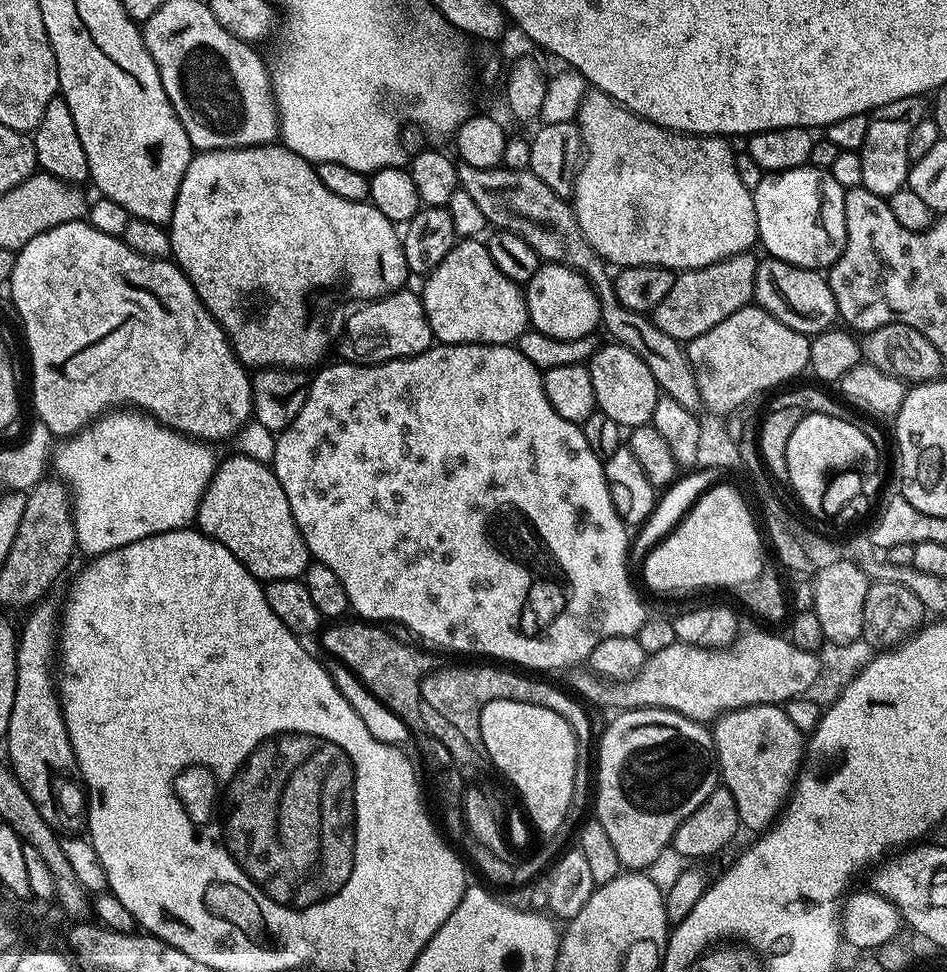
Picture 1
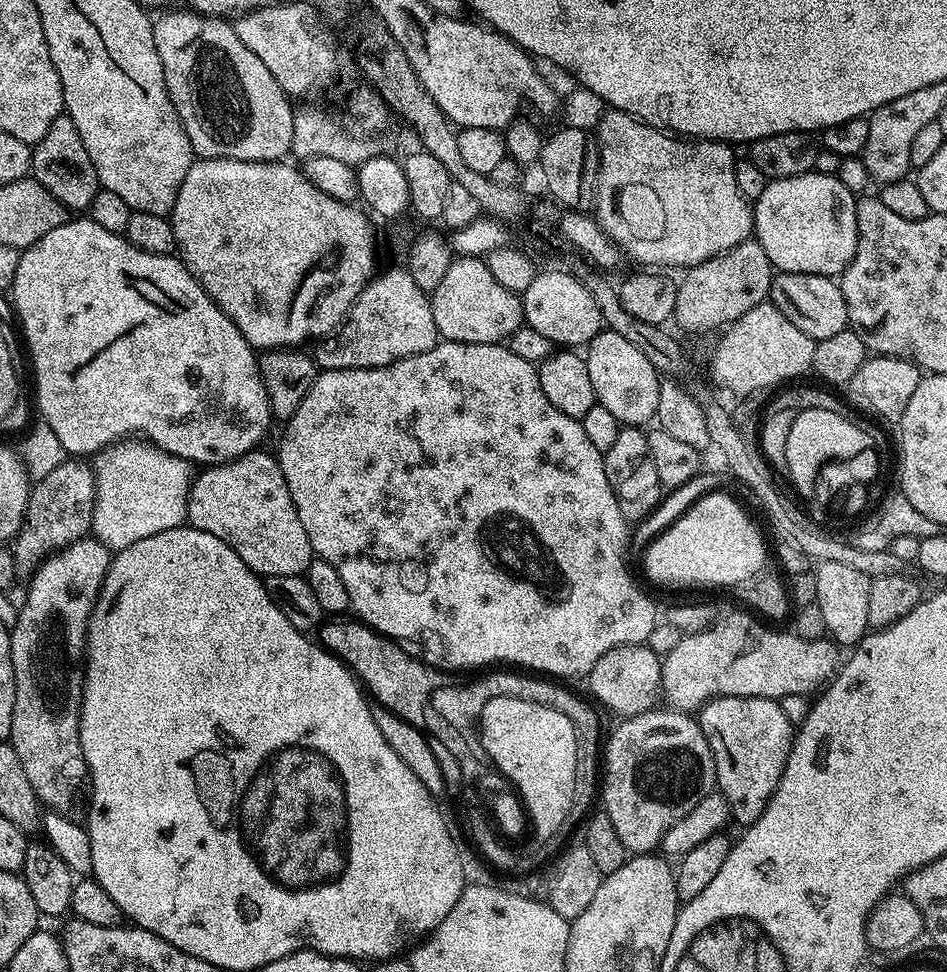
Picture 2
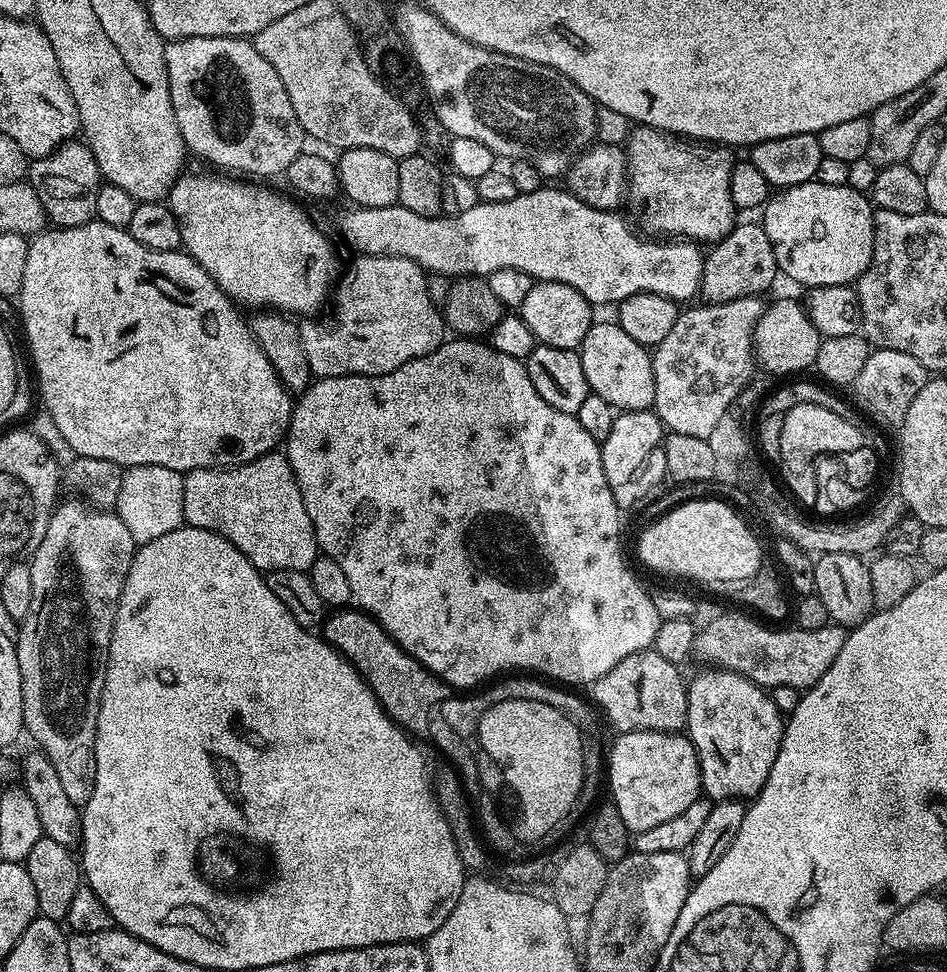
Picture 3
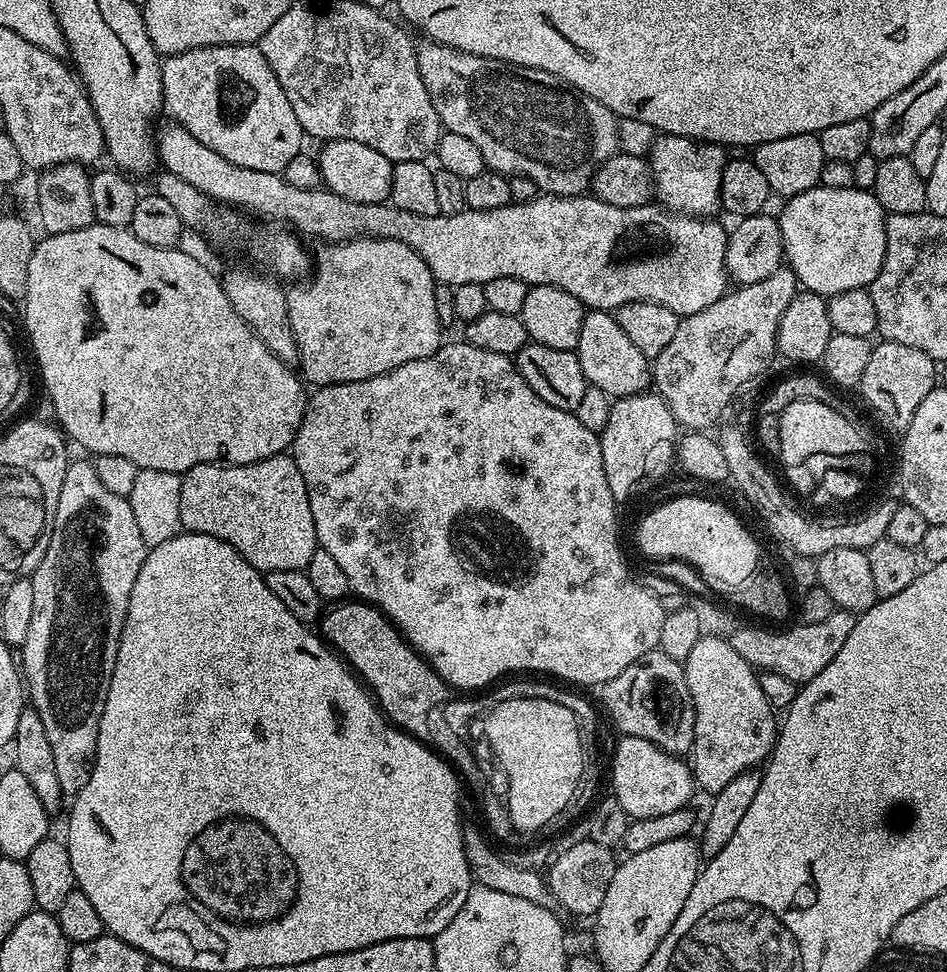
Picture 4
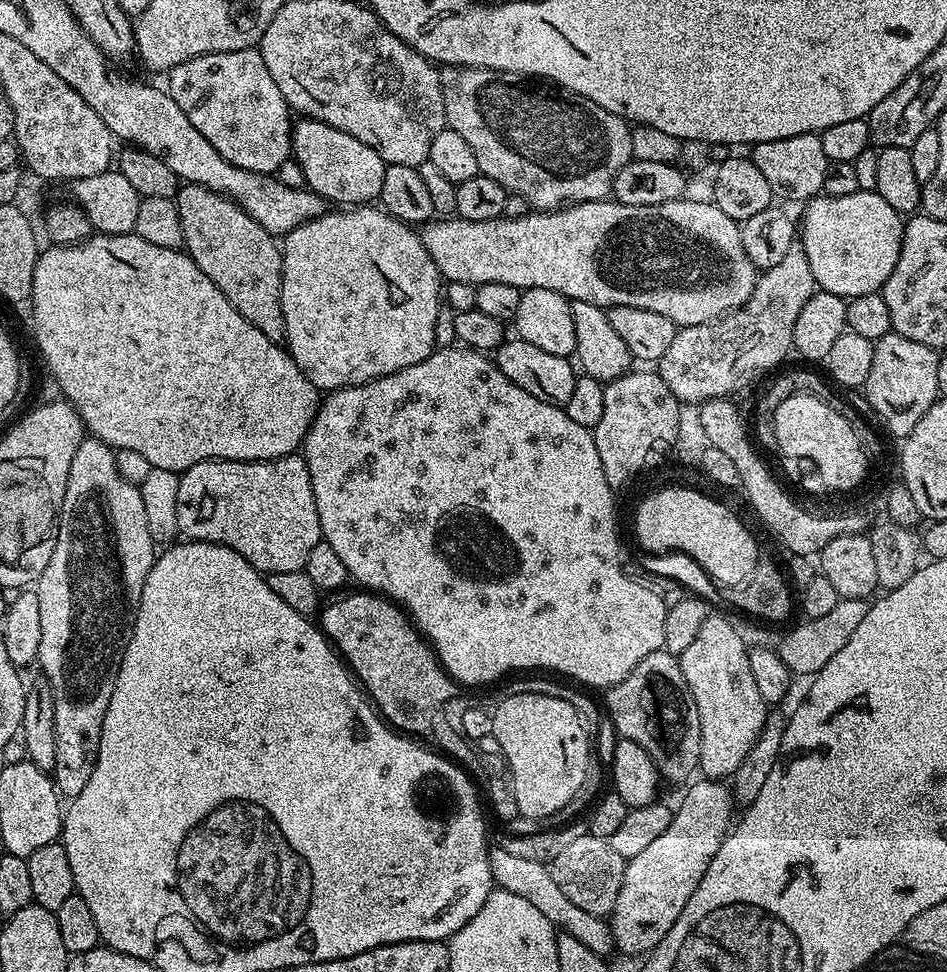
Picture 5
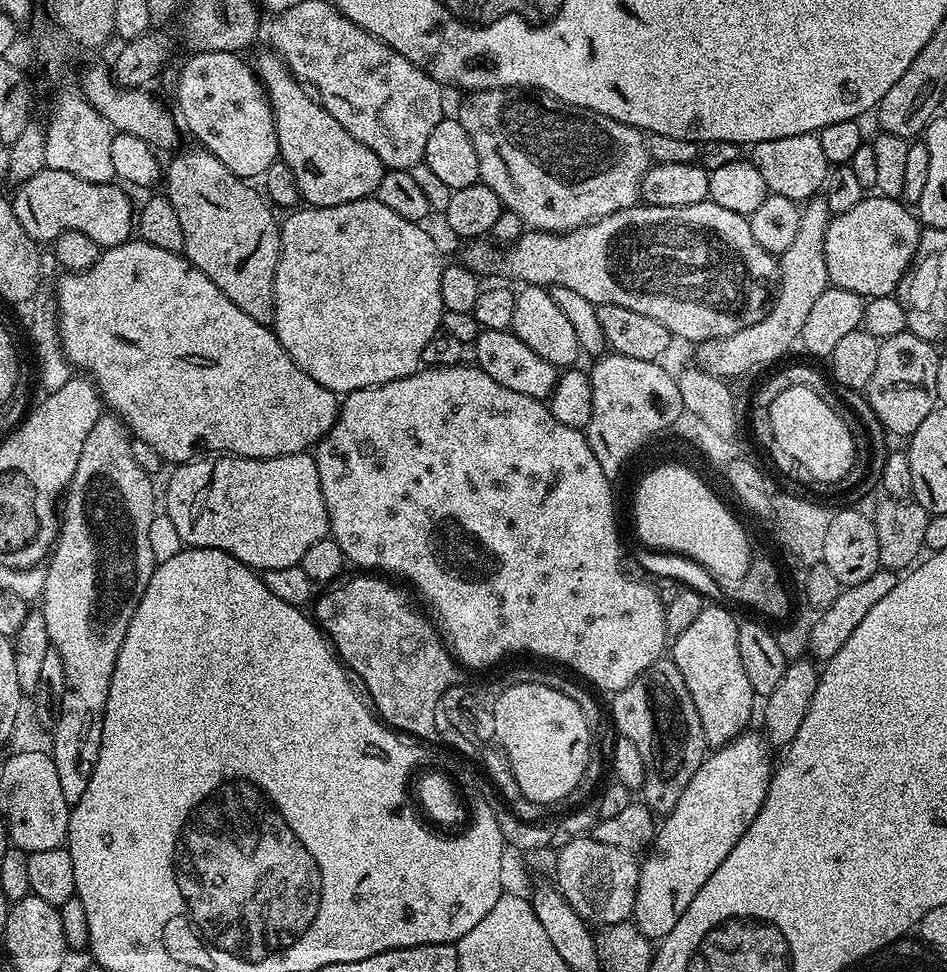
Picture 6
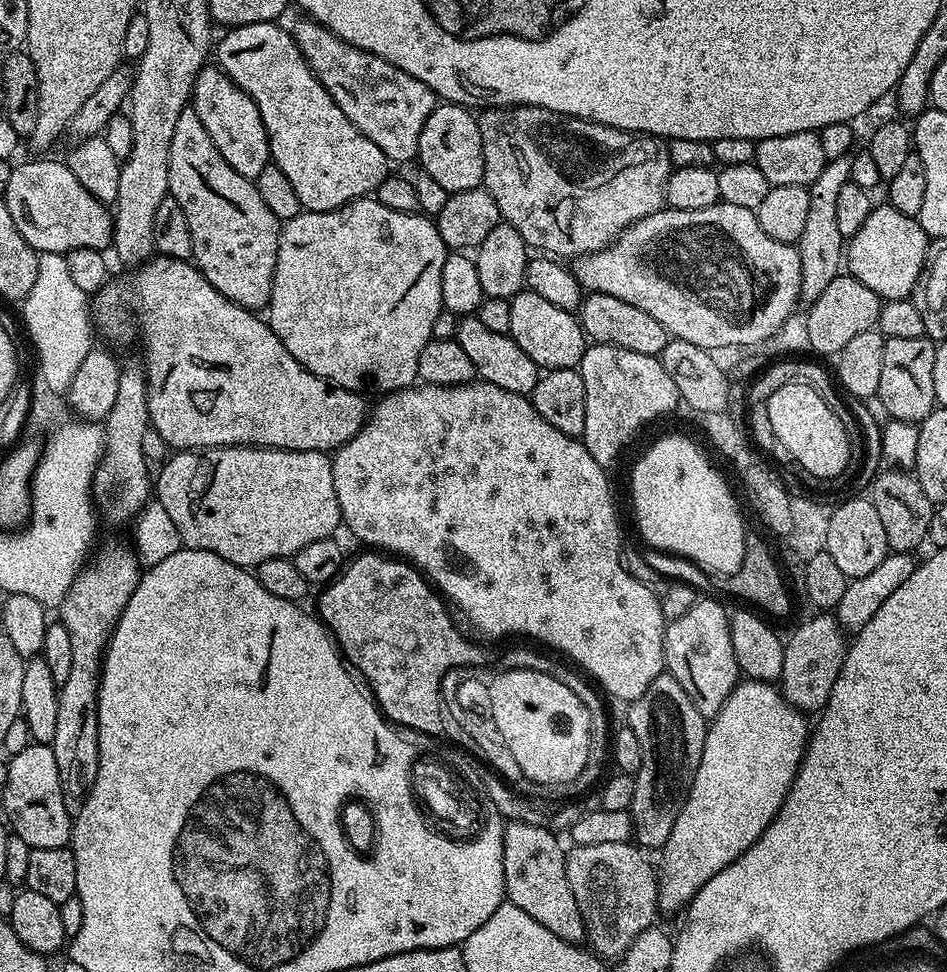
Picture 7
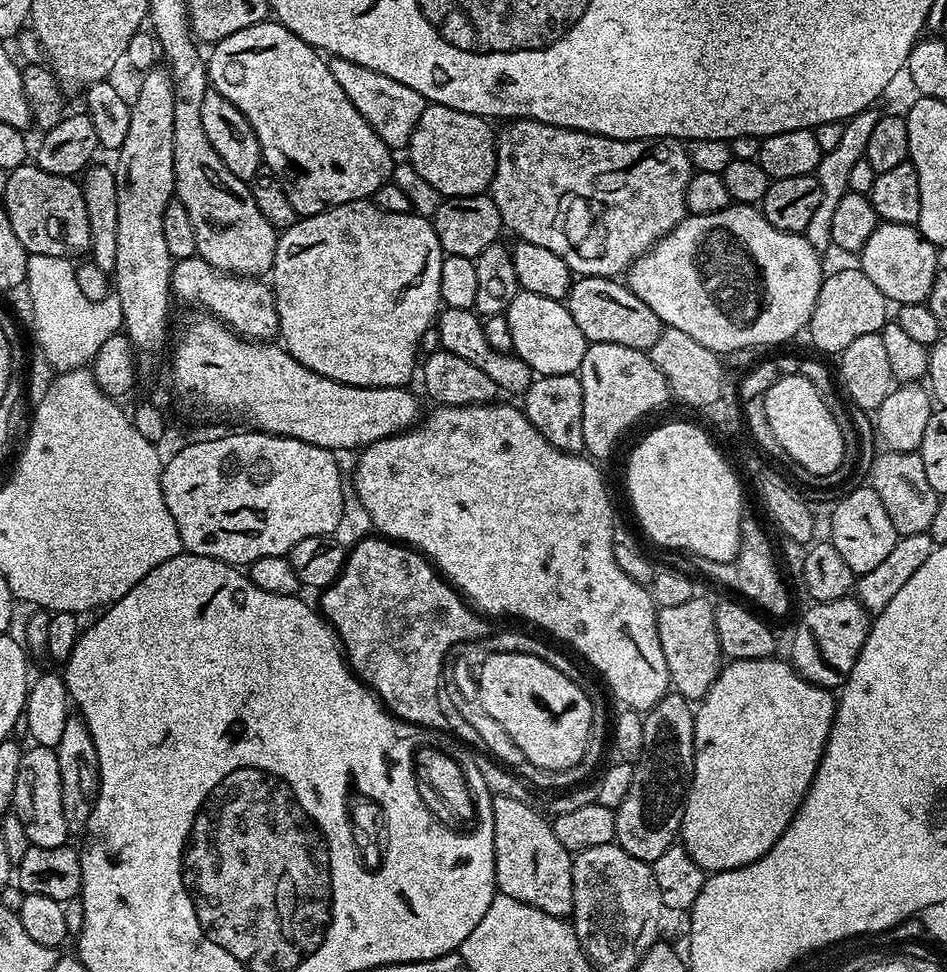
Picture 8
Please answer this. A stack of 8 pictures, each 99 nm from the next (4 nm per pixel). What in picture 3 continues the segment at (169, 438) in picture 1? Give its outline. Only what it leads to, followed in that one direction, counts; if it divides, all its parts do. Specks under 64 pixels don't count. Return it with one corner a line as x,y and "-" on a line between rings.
134,466
120,477
120,496
116,508
126,530
135,538
137,545
162,538
170,530
184,524
184,477
166,466

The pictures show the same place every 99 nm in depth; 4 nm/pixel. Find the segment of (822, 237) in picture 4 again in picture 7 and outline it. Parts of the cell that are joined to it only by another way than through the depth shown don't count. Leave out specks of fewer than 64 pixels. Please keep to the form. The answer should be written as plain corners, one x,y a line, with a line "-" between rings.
876,206
862,222
862,228
847,241
846,268
854,278
858,278
858,282
862,282
862,286
870,286
881,301
907,300
917,291
918,281
926,267
929,243
930,237
922,230
917,217
898,214
898,210
887,206

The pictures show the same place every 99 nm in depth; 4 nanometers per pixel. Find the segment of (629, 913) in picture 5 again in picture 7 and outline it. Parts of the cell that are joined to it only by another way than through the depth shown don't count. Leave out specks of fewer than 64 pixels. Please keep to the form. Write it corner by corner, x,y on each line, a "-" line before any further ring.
741,679
718,715
711,717
688,801
659,853
656,899
661,913
683,909
718,870
758,842
778,814
808,747
810,724
775,683

